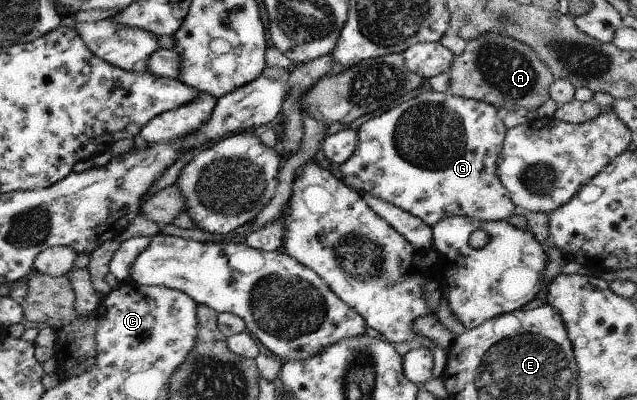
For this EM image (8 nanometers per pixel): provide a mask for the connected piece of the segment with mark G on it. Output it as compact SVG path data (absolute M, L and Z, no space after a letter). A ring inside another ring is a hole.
M422 91L416 97L364 121L356 131L358 142L352 155L334 170L344 186L356 193L364 191L392 203L418 217L431 229L438 221L455 216L479 221L508 219L516 208L496 177L496 163L507 131L496 111L488 103L458 97L449 91Z

